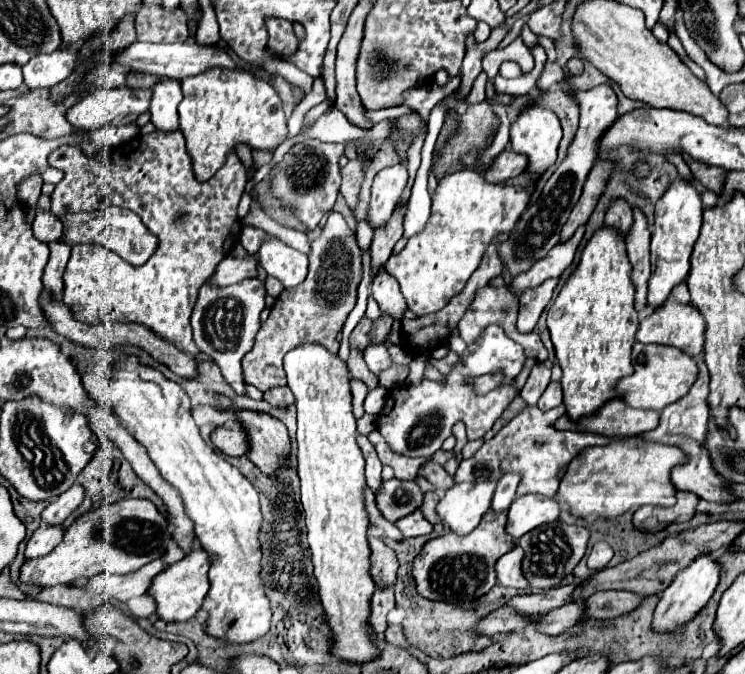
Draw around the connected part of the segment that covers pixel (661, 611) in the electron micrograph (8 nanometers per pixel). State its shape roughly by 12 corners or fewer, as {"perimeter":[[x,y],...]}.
{"perimeter":[[698,555],[660,595],[652,627],[672,631],[708,603],[722,567]]}

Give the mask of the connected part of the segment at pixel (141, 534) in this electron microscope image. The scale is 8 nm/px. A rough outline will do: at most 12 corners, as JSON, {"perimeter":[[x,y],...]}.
{"perimeter":[[148,499],[80,515],[26,585],[130,573],[166,553],[168,519]]}

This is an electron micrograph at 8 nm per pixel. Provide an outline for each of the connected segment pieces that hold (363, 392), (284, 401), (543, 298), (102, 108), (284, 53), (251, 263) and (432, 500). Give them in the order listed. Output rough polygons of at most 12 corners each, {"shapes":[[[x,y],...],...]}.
{"shapes":[[[350,381],[353,413],[358,420],[364,415],[363,402],[369,390],[362,381]],[[288,385],[278,391],[264,391],[264,399],[272,405],[290,405],[294,395]],[[558,279],[520,295],[518,331],[528,333],[548,305]],[[98,89],[66,111],[80,131],[128,125],[150,89]],[[280,17],[266,19],[266,51],[292,57],[298,39],[292,23]],[[226,255],[210,275],[210,287],[256,277],[256,257]],[[425,493],[421,508],[424,517],[433,525],[442,522],[435,510],[439,496]]]}

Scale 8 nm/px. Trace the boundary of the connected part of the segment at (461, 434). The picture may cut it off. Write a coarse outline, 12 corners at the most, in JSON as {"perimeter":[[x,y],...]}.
{"perimeter":[[454,425],[456,435],[456,457],[460,459],[460,451],[466,445],[466,425]]}

